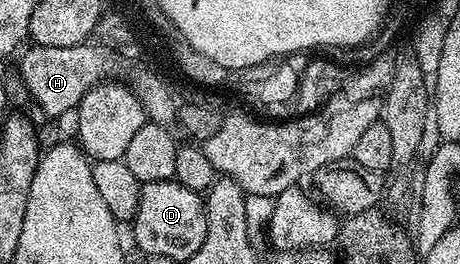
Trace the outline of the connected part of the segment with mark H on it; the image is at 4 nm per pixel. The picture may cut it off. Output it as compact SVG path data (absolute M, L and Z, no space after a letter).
M86 43L75 47L33 45L20 54L19 80L27 87L27 91L31 91L33 104L38 105L49 118L57 119L64 113L72 114L91 86L101 84L114 74L112 72L117 67L116 59L104 49L104 44L93 44Z

